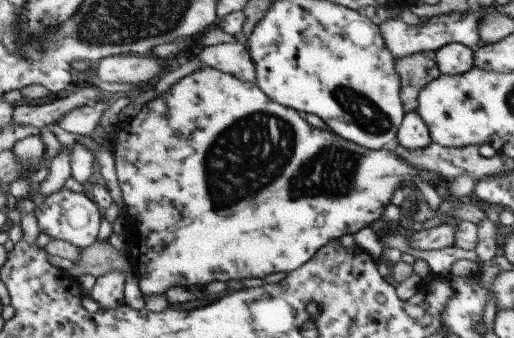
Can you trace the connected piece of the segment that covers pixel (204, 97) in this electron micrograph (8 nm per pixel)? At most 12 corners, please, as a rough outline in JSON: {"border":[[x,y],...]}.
{"border":[[203,65],[111,135],[145,299],[439,190]]}

